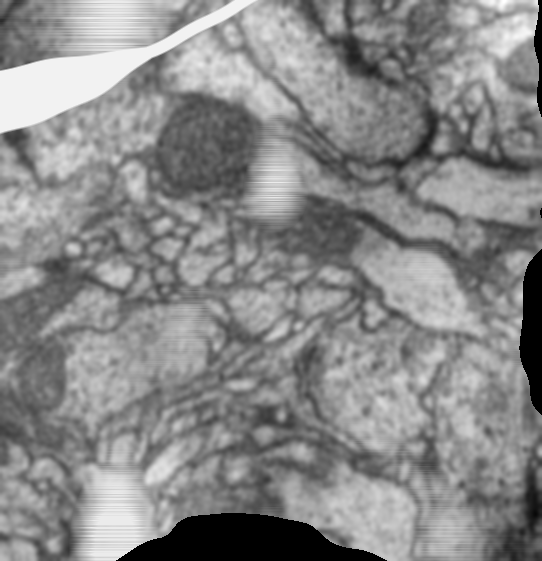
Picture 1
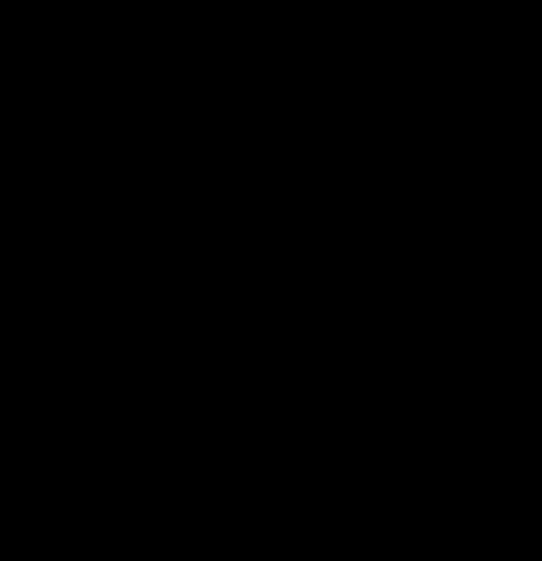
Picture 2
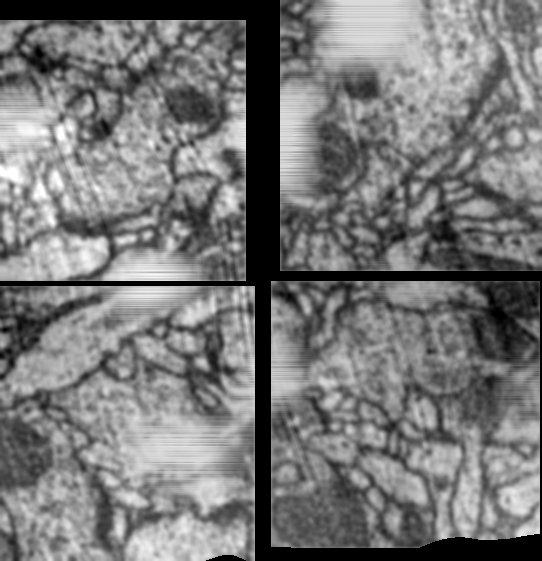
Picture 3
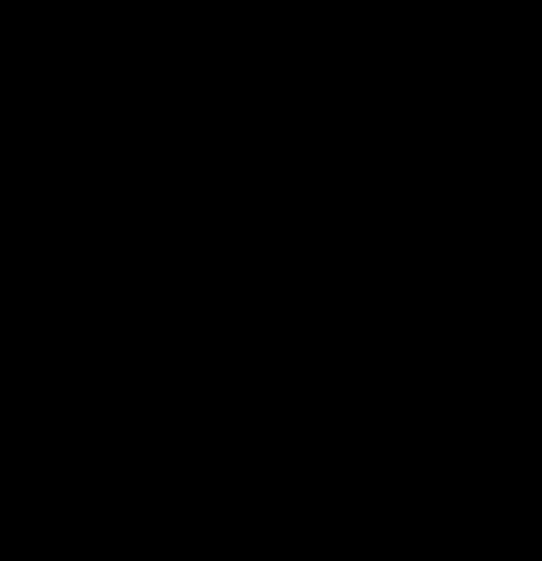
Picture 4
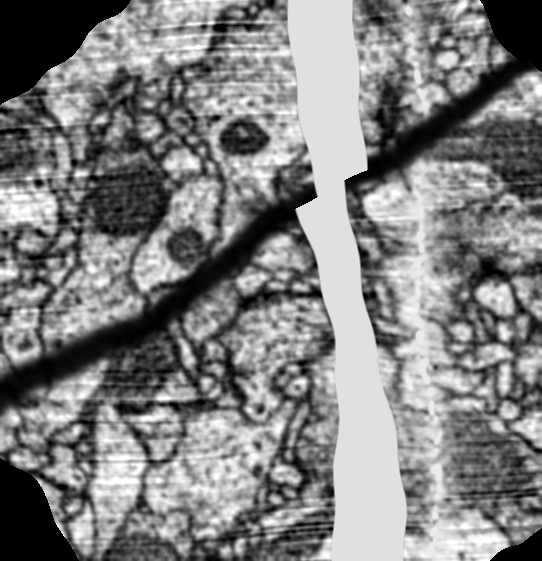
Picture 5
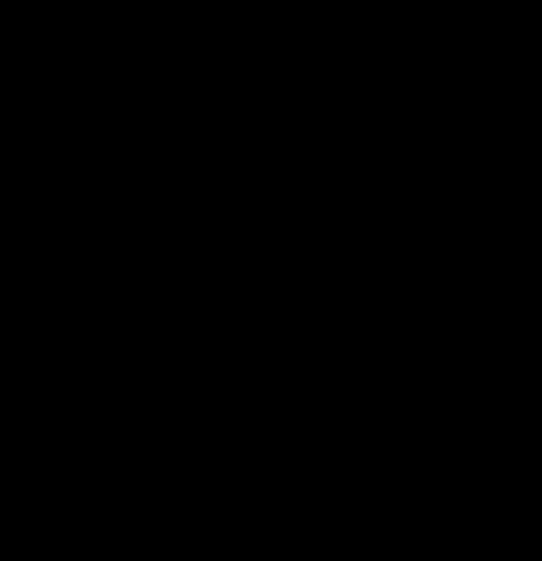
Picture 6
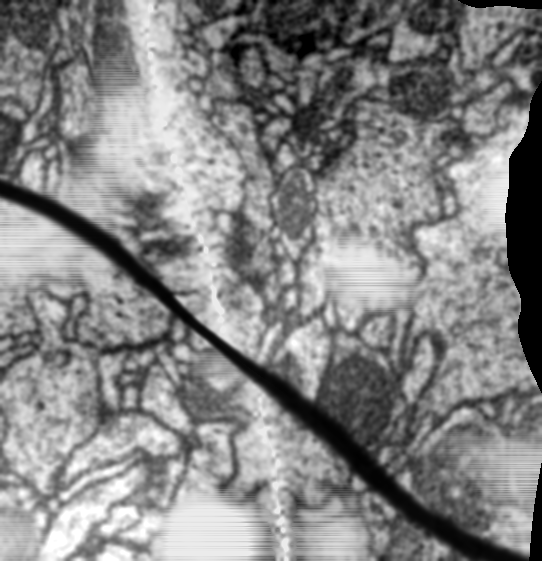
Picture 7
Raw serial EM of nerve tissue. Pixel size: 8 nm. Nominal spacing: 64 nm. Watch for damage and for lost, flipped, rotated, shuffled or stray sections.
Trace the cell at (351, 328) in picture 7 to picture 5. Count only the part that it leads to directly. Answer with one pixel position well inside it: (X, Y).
(180, 163)

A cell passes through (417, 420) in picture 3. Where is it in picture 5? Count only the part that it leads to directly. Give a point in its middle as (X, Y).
(498, 295)

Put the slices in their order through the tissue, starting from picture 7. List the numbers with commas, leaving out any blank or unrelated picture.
7, 5, 3, 1

